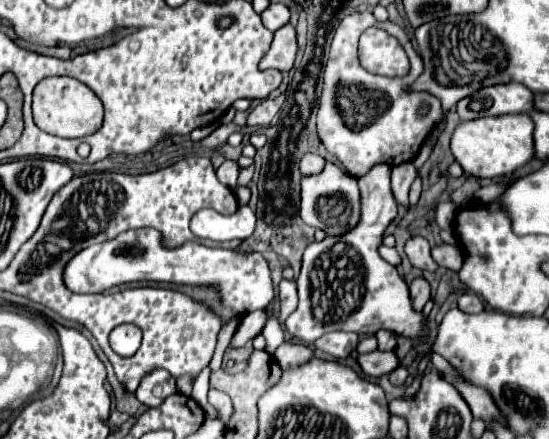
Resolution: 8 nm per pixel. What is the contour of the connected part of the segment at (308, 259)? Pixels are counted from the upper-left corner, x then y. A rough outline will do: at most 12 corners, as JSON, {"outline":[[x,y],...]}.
{"outline":[[389,164],[357,178],[361,222],[307,246],[309,344],[333,330],[423,336],[407,282],[377,252],[397,216]]}

